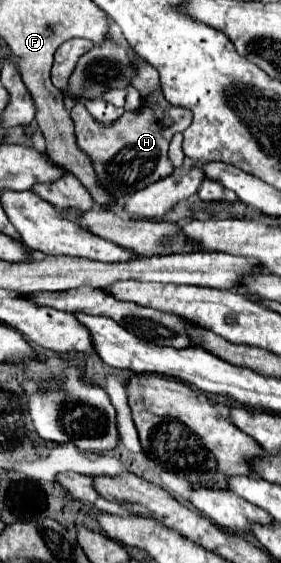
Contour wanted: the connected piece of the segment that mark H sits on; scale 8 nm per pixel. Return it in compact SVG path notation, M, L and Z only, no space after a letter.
M155 90L143 98L141 108L125 112L111 126L97 124L81 102L71 110L71 120L75 122L77 144L81 144L81 150L93 158L93 166L97 170L97 178L101 178L101 184L109 190L109 194L113 194L113 198L123 198L173 172L173 164L167 158L169 142L173 134L183 132L191 124L193 114L189 108L169 104L163 98L163 92Z

